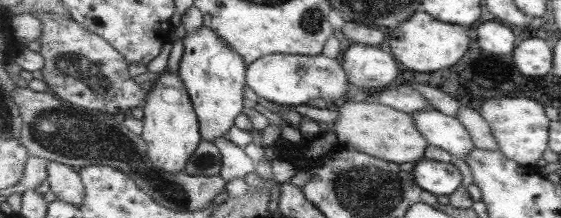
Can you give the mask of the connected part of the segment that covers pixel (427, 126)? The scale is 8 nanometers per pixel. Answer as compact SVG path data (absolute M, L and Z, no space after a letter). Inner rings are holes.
M433 107L411 113L417 130L431 145L443 148L464 160L475 148L472 134L454 116L447 116Z

